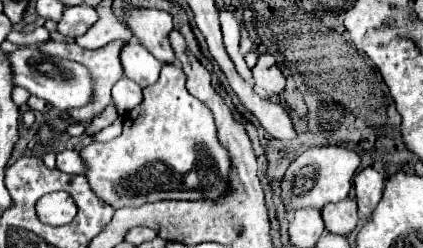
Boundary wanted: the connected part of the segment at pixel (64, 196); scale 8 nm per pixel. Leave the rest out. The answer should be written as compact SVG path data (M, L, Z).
M50 193L44 195L36 205L38 217L42 223L61 226L70 223L77 213L74 199L68 193Z

